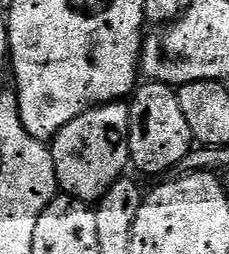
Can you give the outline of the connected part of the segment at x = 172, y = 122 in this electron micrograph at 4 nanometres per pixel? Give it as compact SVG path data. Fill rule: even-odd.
M145 82L135 88L128 103L128 158L131 166L145 171L148 175L160 175L163 171L179 168L182 157L193 150L194 140L190 133L190 125L186 125L186 116L182 114L182 105L178 105L176 91L167 83Z

